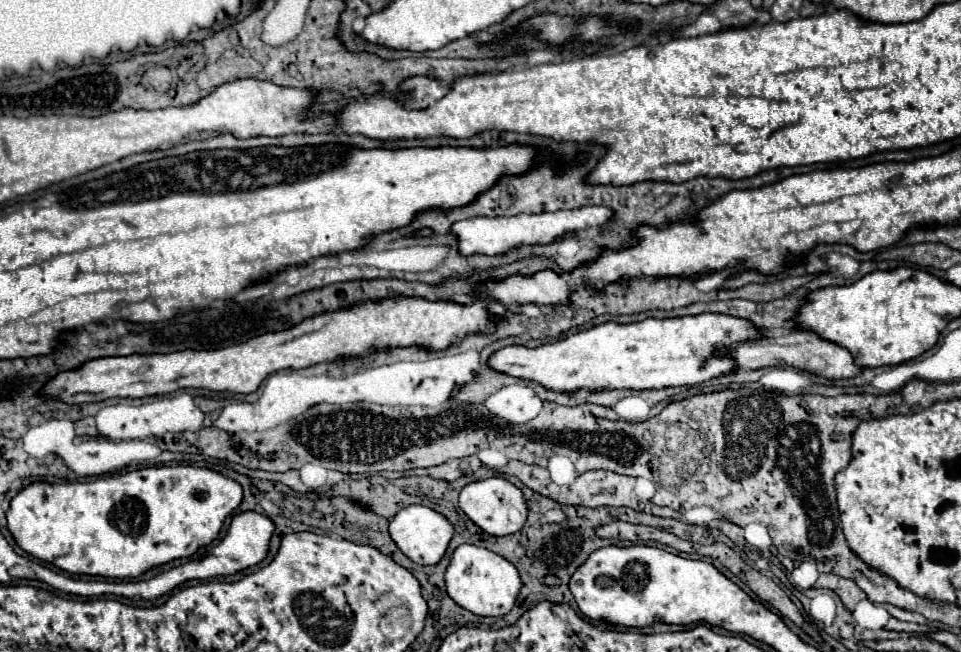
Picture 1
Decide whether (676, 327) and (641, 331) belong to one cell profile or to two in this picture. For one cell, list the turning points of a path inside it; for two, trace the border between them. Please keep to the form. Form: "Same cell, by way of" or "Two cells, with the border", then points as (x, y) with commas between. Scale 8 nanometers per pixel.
Same cell, by way of (658, 332)

